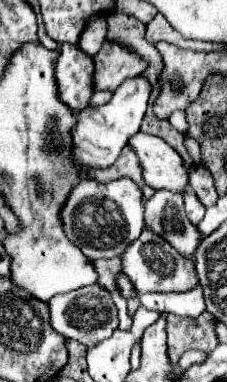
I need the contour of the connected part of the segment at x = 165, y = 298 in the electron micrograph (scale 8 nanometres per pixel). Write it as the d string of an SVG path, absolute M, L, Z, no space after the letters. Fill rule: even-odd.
M201 285L191 293L147 293L139 295L139 301L145 309L171 313L179 317L199 317L205 311L205 299Z

